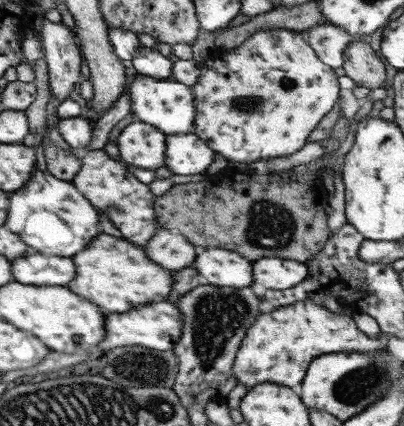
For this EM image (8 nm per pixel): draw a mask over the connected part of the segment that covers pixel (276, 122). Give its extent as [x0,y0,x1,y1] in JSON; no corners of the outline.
[192,29,340,164]

